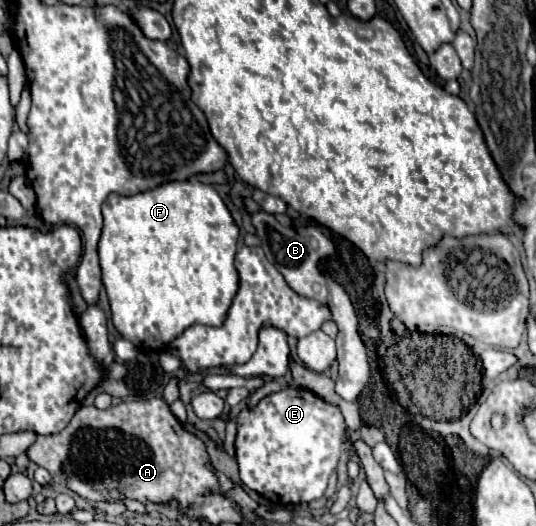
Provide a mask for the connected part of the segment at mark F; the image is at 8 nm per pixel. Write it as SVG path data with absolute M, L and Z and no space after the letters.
M168 181L136 195L112 193L104 205L104 227L98 243L102 283L108 293L112 321L120 335L136 347L162 349L194 323L222 325L238 291L234 255L238 227L212 185L200 181Z

